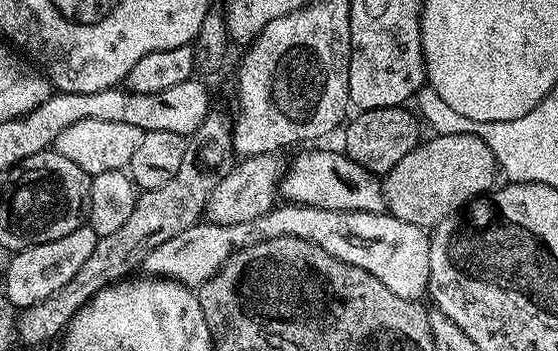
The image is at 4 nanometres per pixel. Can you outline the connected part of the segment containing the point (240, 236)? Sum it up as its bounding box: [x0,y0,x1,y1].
[141,203,432,301]

